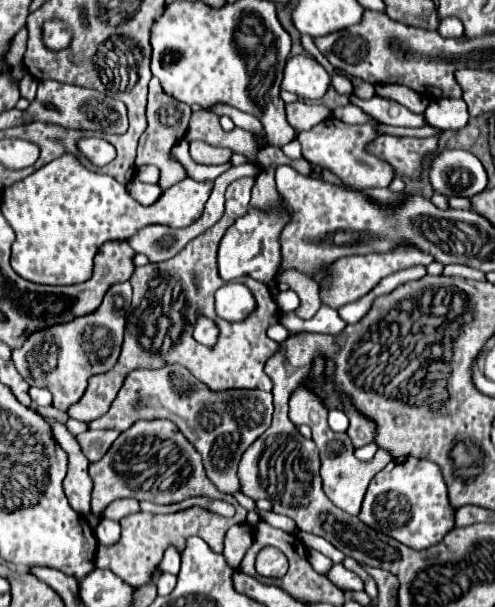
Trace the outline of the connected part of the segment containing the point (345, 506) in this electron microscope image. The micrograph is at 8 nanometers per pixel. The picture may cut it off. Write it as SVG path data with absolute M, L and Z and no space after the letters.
M320 414L318 420L312 420L308 424L312 428L312 440L316 442L318 450L320 450L320 458L322 458L322 468L320 468L320 476L322 476L322 484L324 484L324 492L326 496L344 512L358 516L366 488L370 484L370 480L374 478L376 472L380 472L388 462L360 462L354 458L354 448L350 446L350 440L344 434L332 432L326 420L326 414Z

